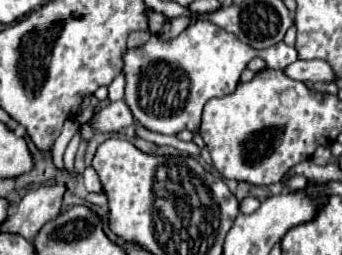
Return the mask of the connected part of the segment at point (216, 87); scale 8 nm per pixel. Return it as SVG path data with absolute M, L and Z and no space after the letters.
M195 19L181 35L163 41L157 35L135 49L123 53L125 73L125 103L135 121L151 131L177 135L183 129L197 131L201 123L203 105L211 97L223 97L235 91L241 71L247 63L261 55L261 51L243 45L233 33L211 25L211 21Z

